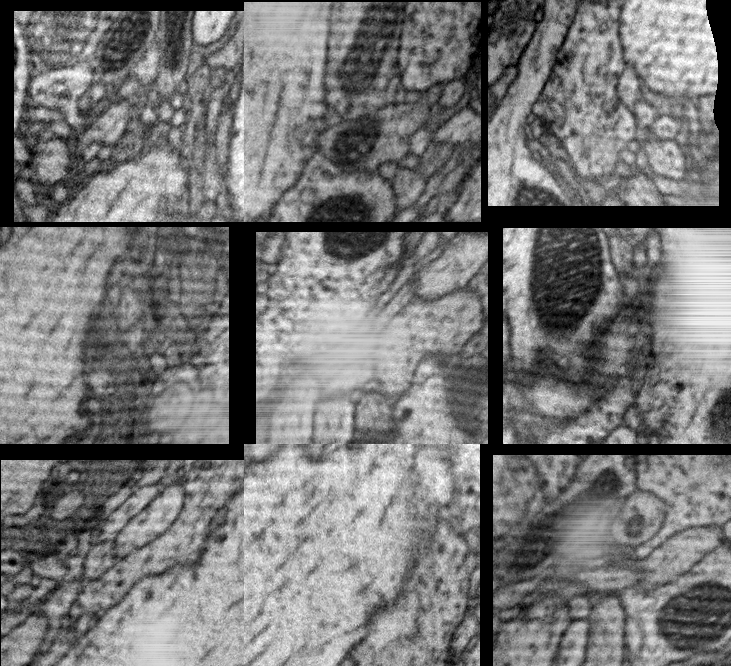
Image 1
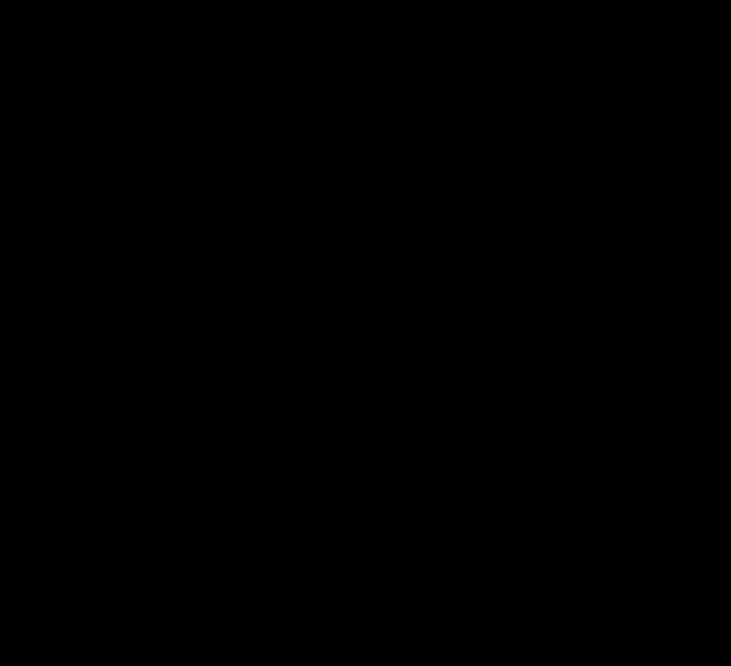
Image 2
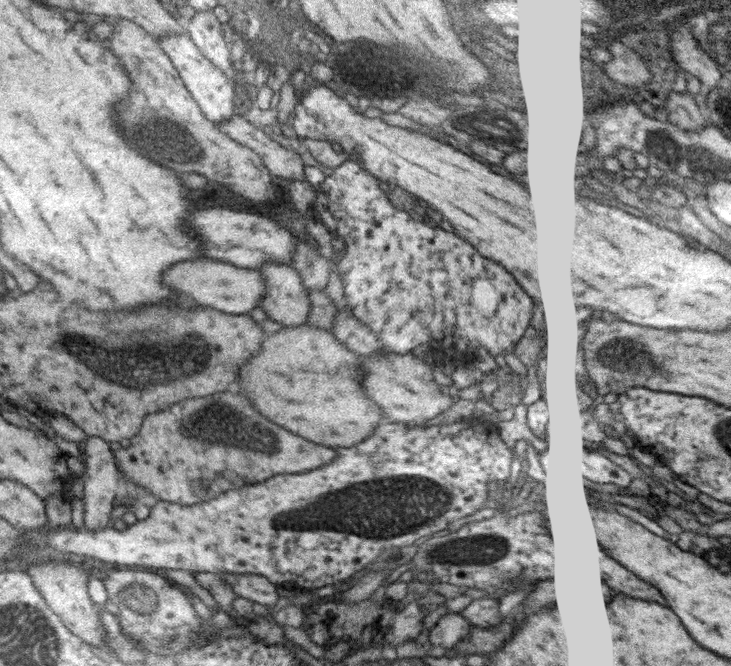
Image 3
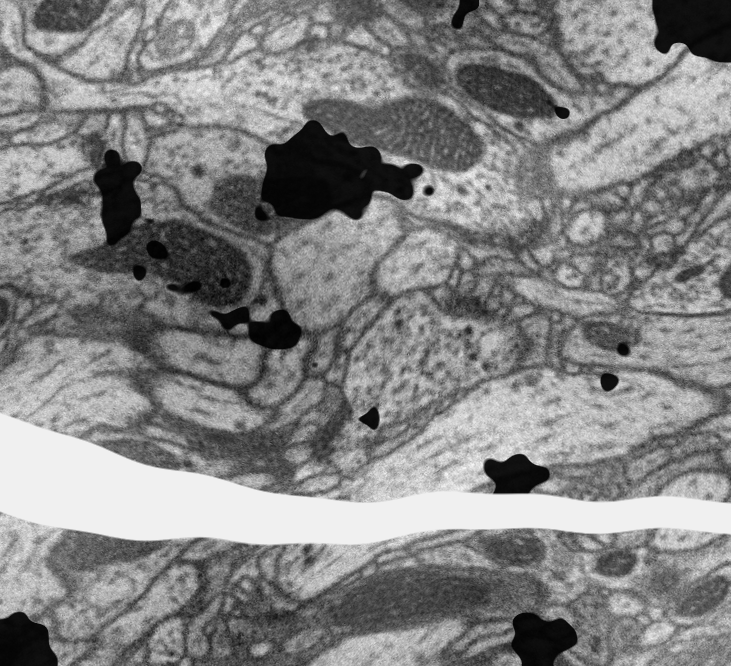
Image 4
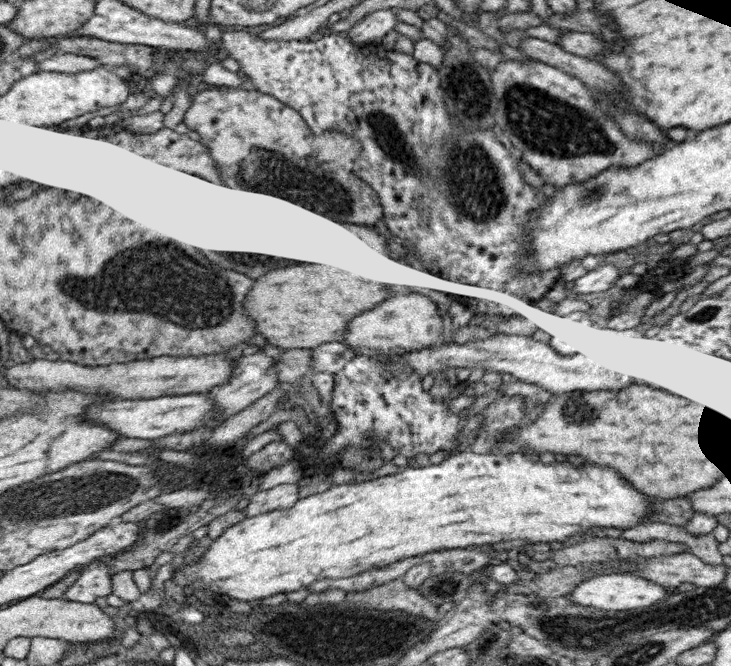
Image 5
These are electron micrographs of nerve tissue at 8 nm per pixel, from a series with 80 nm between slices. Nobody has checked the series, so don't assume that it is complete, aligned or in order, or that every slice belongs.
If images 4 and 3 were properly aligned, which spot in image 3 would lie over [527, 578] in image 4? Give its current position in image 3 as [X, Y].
[505, 97]

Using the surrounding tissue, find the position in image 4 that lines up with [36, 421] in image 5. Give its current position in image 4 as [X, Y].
[46, 374]

